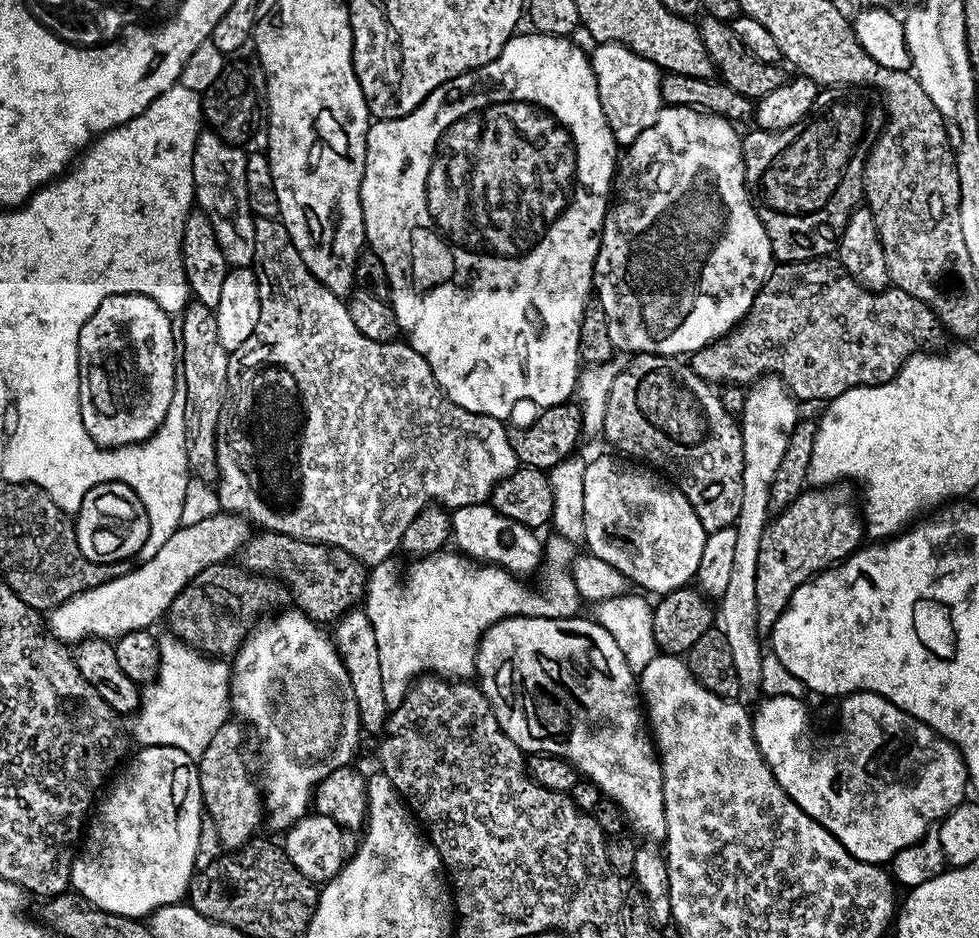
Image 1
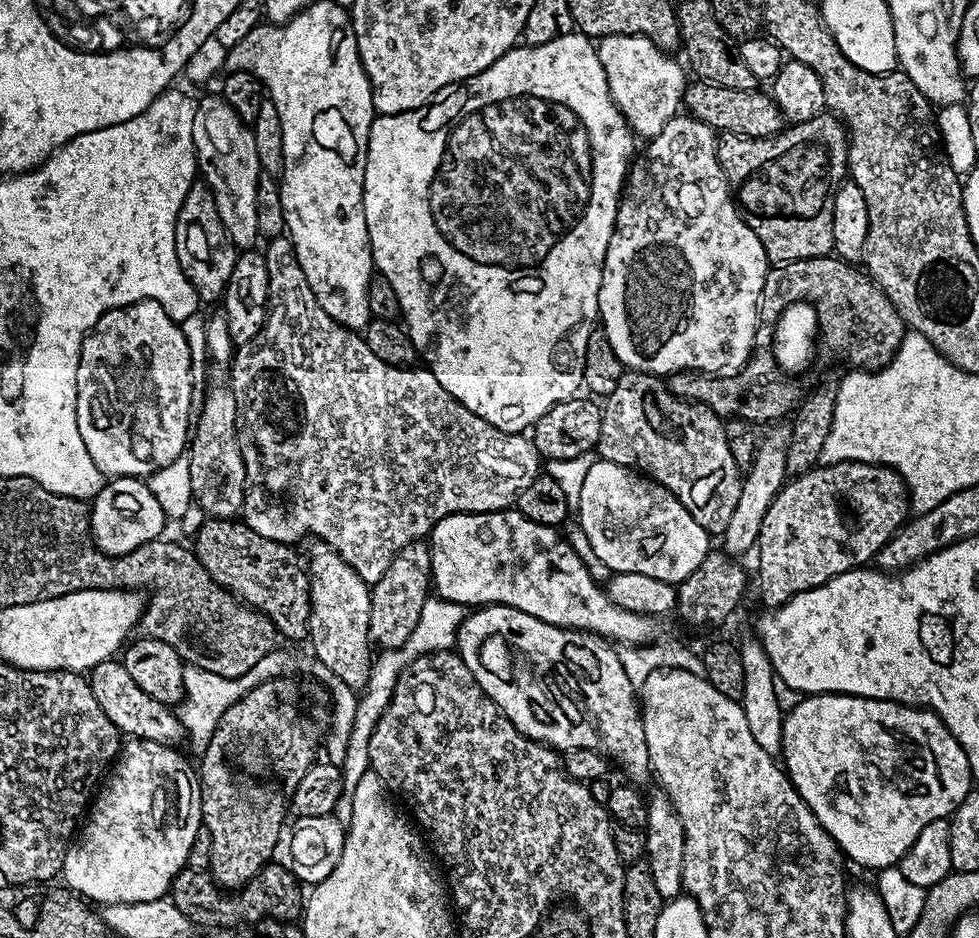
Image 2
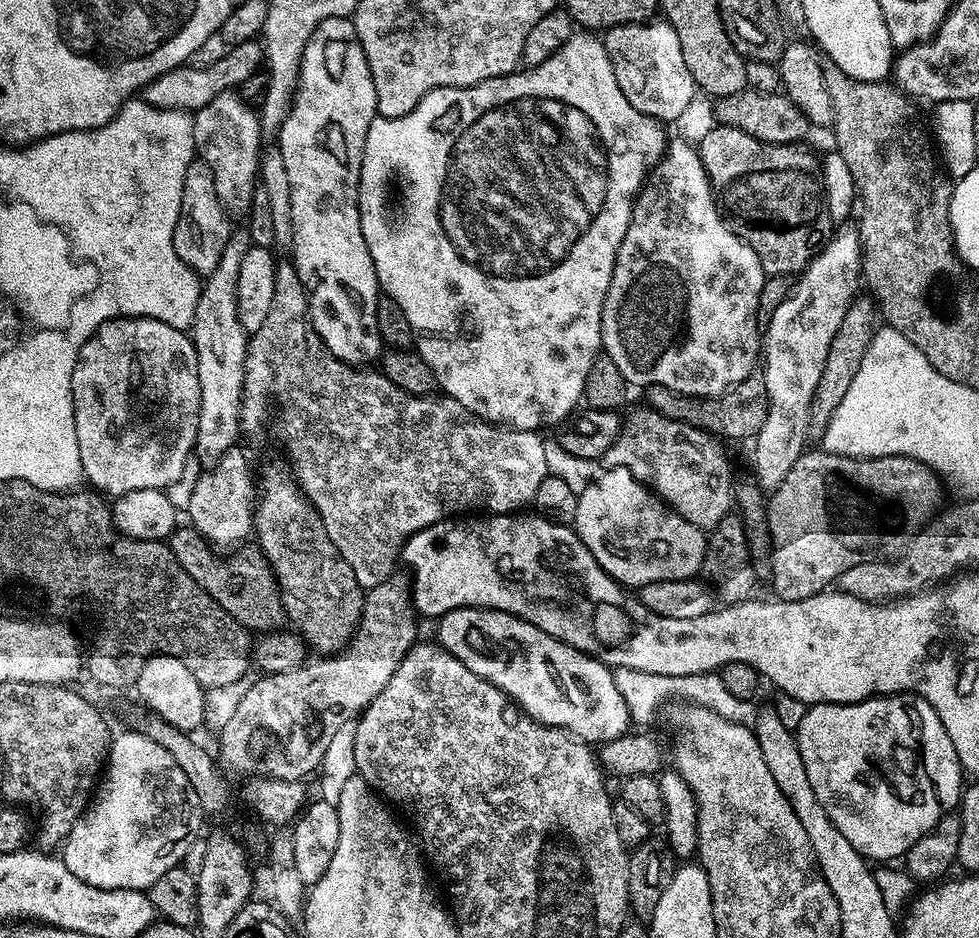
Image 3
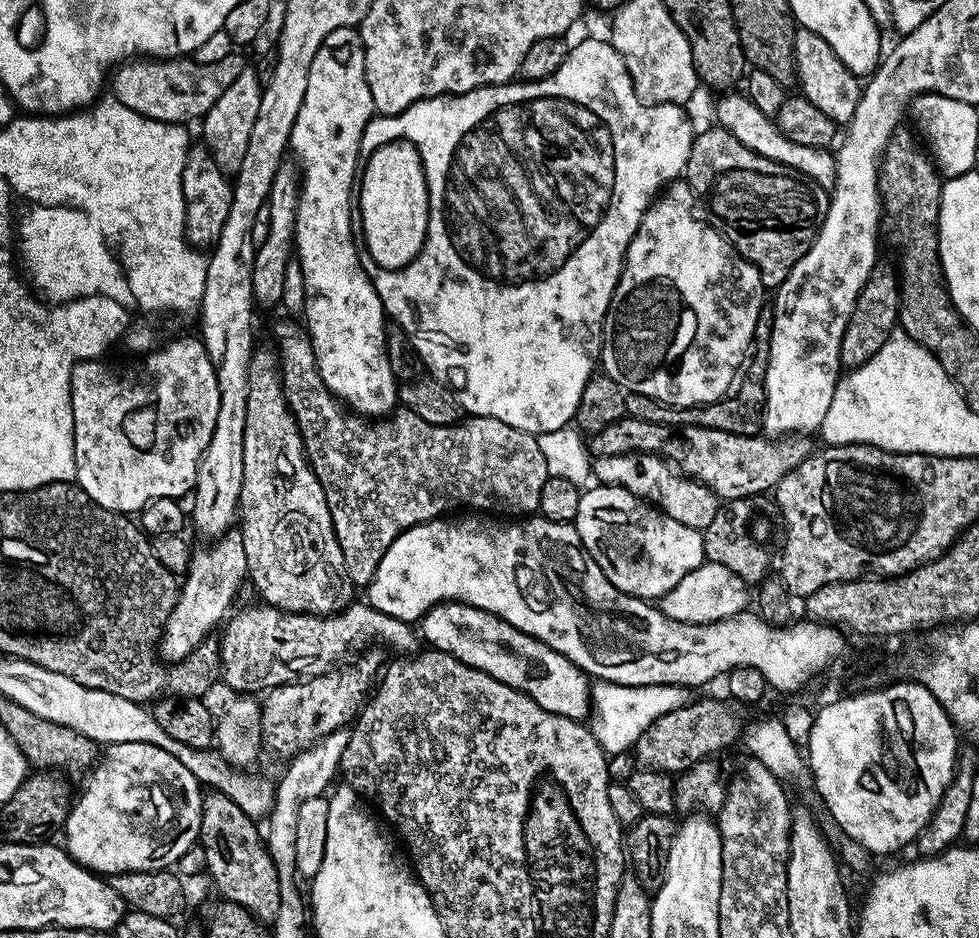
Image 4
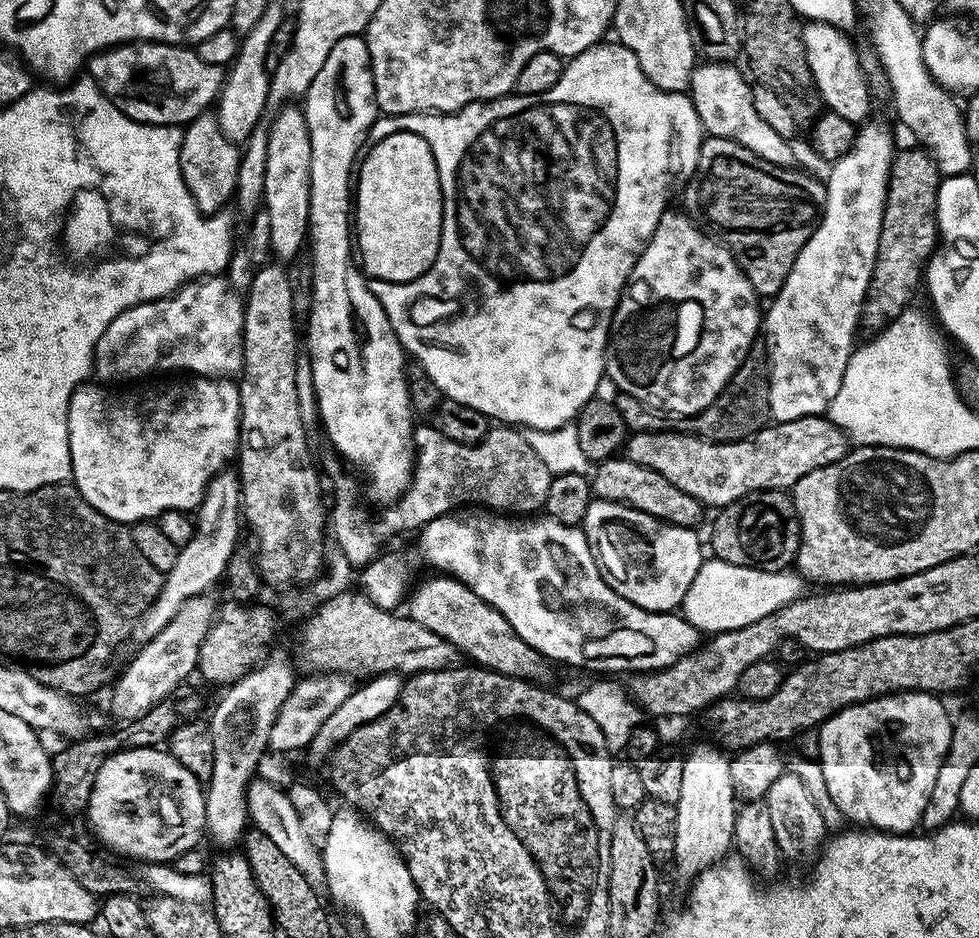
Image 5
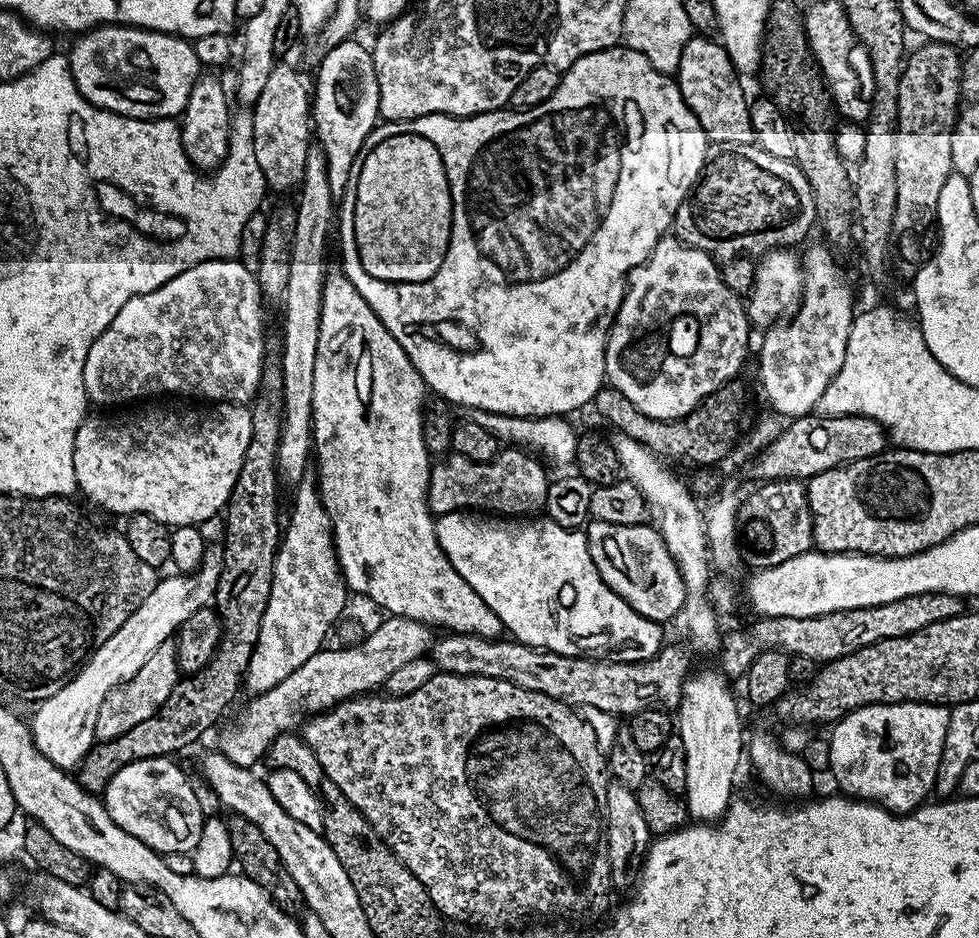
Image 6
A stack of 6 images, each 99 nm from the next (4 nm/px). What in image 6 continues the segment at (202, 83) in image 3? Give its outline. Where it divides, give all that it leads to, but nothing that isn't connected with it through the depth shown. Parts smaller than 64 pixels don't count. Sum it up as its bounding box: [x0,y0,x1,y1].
[67,24,202,120]

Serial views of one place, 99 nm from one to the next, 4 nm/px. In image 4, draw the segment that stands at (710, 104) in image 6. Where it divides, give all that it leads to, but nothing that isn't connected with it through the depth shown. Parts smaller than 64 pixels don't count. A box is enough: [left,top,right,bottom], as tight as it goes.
[715,94,836,190]

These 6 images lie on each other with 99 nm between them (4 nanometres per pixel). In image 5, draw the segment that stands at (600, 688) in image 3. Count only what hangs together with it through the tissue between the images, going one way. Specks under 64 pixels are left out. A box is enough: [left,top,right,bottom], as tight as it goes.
[406,574,545,682]

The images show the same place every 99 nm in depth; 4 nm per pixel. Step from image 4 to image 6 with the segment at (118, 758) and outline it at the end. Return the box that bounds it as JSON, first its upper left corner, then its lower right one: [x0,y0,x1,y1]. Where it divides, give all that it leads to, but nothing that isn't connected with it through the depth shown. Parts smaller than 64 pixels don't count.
[102,756,206,854]

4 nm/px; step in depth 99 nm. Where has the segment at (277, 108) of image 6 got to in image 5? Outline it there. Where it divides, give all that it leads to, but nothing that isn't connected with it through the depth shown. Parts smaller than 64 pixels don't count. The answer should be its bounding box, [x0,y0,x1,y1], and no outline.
[263,106,310,262]

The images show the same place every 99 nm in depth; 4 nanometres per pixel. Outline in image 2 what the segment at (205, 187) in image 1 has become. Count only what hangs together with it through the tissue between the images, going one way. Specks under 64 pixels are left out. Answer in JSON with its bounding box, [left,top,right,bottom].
[192,95,262,249]

